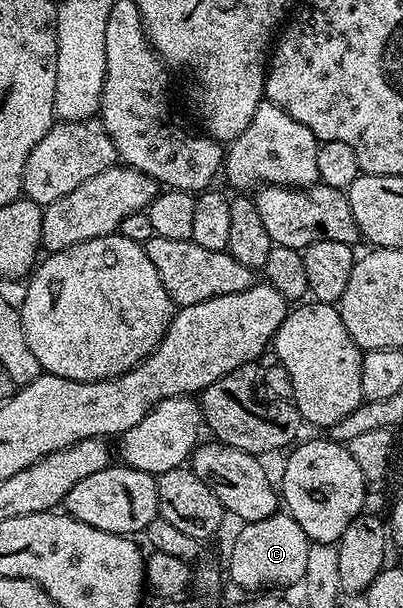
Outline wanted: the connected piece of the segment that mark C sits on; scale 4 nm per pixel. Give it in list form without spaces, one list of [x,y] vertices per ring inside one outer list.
[[[277,512],[260,522],[244,525],[234,538],[230,550],[230,560],[226,572],[231,580],[240,588],[259,591],[262,586],[299,585],[308,563],[308,540],[300,524],[286,512]]]

